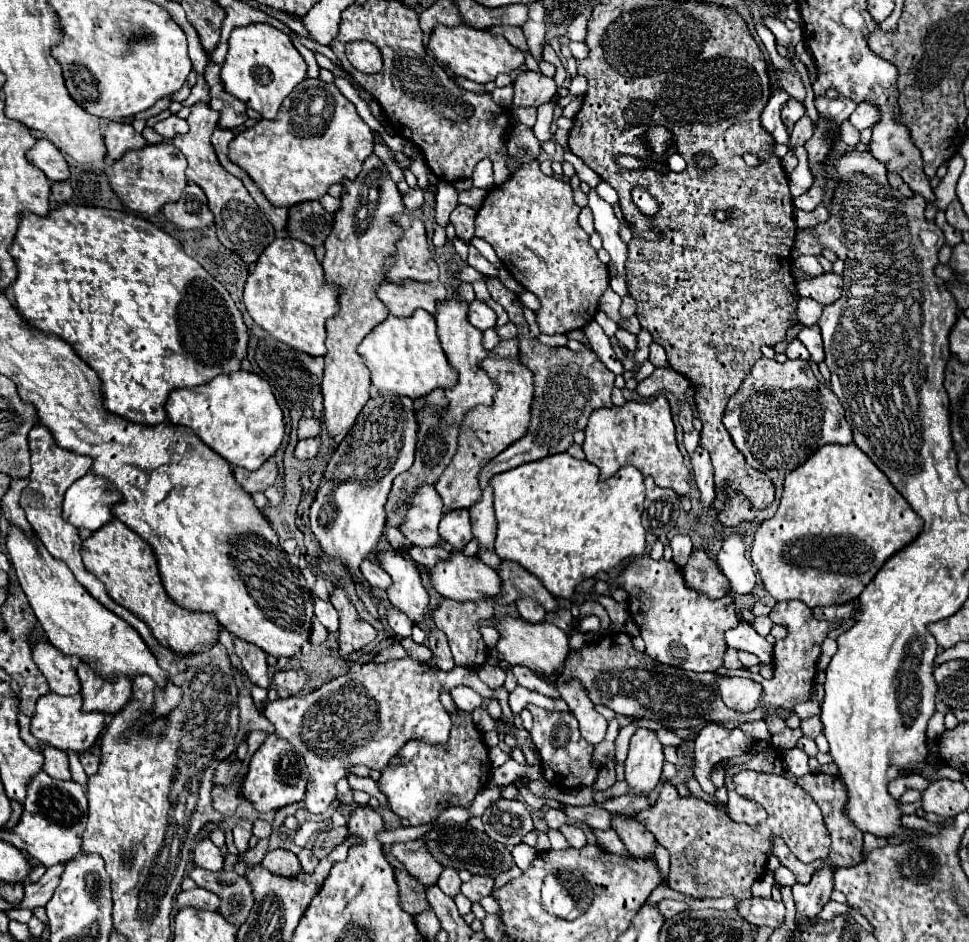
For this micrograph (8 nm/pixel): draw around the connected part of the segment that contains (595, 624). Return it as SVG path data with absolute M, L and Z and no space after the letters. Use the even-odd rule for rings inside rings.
M586 616L576 626L576 632L582 632L582 634L584 632L592 632L592 630L600 630L600 622L598 622L596 616Z

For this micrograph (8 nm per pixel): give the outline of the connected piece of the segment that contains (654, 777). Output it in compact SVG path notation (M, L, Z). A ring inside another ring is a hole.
M646 728L636 730L636 734L630 738L630 750L628 750L628 758L624 762L624 782L628 784L628 794L630 796L650 794L656 788L656 784L660 782L662 764L664 764L664 754L662 754L662 744L658 742L656 734Z

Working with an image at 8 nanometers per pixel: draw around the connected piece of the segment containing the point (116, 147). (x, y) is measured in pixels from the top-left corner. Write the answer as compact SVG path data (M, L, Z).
M108 122L104 128L104 144L106 144L108 156L112 160L118 160L126 150L136 150L146 146L146 140L130 124Z

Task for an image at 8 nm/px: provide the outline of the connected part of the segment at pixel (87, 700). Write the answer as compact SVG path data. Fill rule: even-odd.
M80 662L78 676L82 682L84 710L98 710L102 714L116 714L132 694L132 682L128 676L106 680L88 662Z

